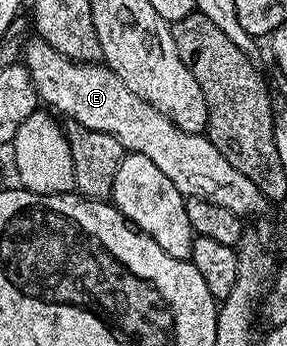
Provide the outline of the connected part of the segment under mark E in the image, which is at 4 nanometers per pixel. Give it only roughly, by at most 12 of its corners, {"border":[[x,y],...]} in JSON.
{"border":[[25,41],[42,105],[242,218],[266,198],[104,63]]}

